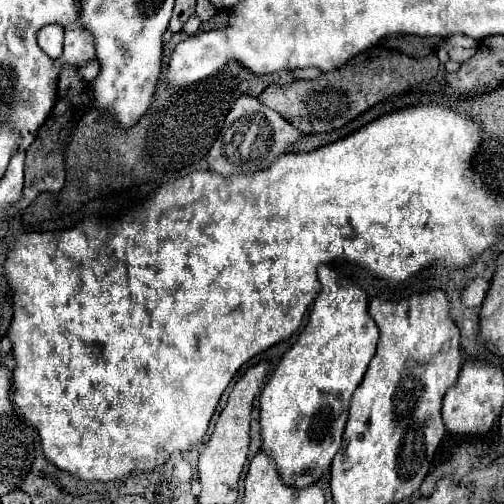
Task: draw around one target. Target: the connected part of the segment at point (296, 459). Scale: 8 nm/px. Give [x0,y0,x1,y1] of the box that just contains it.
[259,266,379,488]

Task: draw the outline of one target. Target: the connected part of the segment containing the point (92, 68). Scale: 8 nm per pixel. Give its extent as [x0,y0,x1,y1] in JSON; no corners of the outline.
[77,60,99,82]

